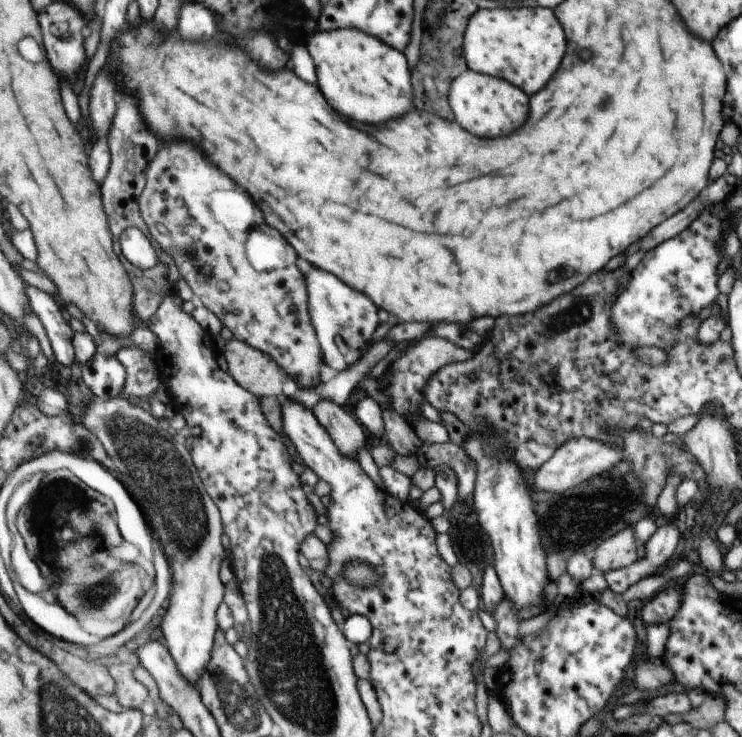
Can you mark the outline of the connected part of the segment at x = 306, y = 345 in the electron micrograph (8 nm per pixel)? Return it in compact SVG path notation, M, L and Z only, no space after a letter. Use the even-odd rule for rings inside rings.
M179 140L165 144L161 150L145 172L147 186L140 198L140 209L153 240L171 255L193 293L232 331L233 338L270 354L287 378L297 381L299 387L314 389L321 383L319 366L325 358L310 318L306 276L300 269L299 256L265 222L249 192L221 172L201 148Z

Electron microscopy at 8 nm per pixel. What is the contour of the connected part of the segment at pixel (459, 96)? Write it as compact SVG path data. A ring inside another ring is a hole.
M469 69L451 81L447 102L455 122L479 138L503 138L515 132L527 120L527 96L517 86L505 79Z

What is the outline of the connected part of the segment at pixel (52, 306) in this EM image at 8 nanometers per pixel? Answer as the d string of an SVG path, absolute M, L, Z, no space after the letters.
M26 285L30 306L44 325L55 360L63 366L71 366L77 362L73 340L75 324L67 324L67 320L63 318L61 304L57 304L57 300L51 294L35 286Z

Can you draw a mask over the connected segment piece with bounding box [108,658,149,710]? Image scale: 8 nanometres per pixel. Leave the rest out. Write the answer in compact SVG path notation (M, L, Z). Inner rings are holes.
M123 658L120 664L111 664L108 667L113 680L115 680L115 692L117 702L122 709L138 709L147 700L149 690L136 681L132 675L134 666L132 662Z

